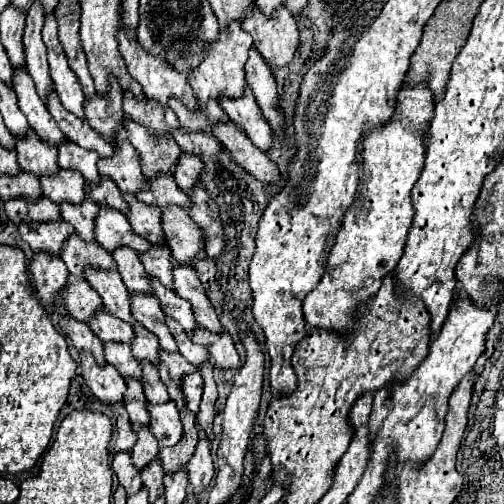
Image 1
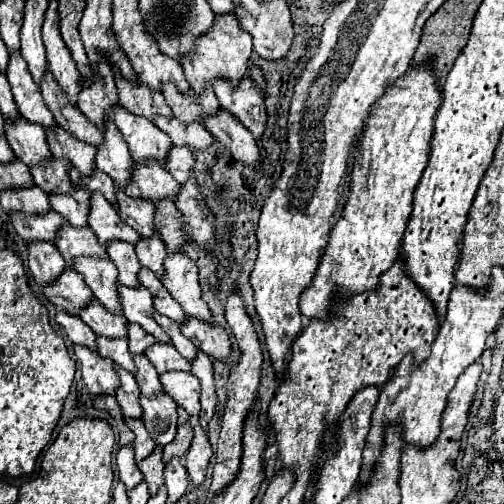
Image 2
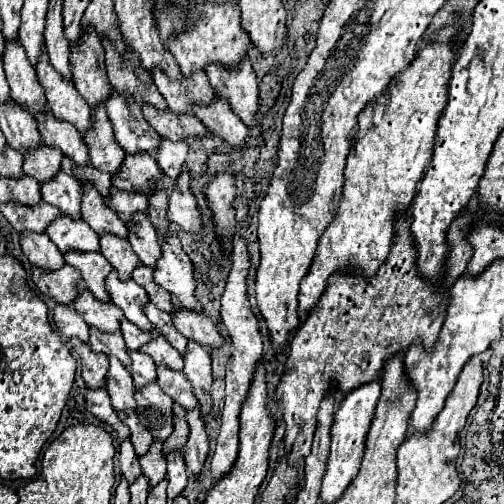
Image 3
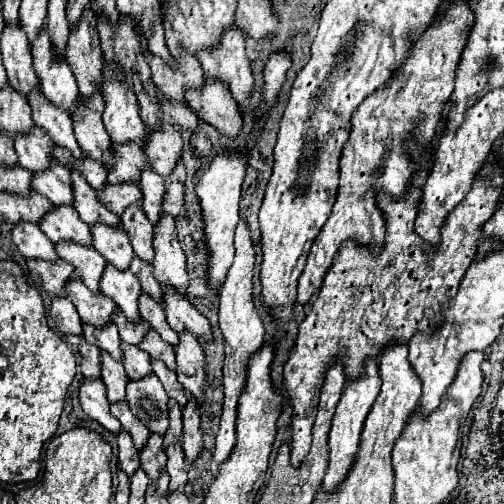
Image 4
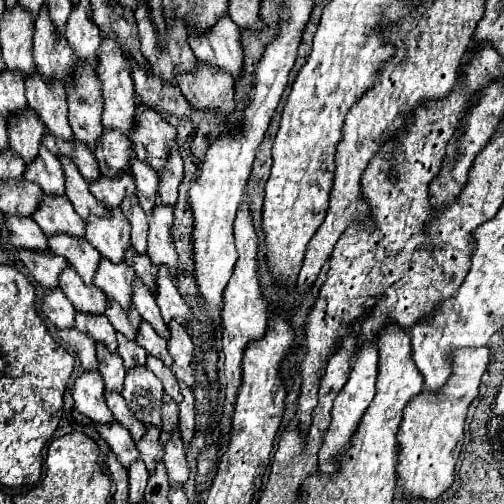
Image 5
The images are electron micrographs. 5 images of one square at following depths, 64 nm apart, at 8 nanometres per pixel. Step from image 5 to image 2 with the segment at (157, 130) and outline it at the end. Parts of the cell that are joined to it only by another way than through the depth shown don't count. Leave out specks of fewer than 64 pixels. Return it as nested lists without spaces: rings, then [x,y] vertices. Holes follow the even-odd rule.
[[[174,146],[172,148],[172,156],[168,156],[166,168],[168,168],[168,172],[172,172],[172,176],[176,178],[176,182],[180,186],[184,186],[184,182],[192,174],[194,162],[196,162],[196,158],[194,158],[194,154],[192,154],[190,148],[178,148],[178,146]]]

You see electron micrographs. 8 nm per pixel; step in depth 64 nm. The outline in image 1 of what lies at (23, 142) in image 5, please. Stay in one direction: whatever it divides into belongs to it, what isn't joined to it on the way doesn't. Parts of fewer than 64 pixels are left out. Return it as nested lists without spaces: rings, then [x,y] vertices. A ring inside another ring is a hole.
[[[60,170],[54,176],[40,178],[40,184],[44,188],[44,196],[48,196],[56,204],[82,204],[82,200],[86,198],[86,182],[80,172]]]

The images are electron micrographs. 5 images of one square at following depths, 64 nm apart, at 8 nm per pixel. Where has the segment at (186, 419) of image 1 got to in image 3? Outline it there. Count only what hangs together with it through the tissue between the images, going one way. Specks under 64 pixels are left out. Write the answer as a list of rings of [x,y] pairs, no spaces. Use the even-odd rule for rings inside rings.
[[[174,404],[174,432],[164,442],[164,454],[170,454],[172,450],[182,450],[188,442],[188,422],[186,422],[186,410],[180,404]]]

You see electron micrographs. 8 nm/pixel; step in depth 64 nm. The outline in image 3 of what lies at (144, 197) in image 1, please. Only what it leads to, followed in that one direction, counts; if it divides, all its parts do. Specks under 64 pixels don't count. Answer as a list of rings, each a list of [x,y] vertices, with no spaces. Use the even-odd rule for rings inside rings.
[[[126,154],[124,168],[120,168],[120,176],[112,178],[112,184],[126,192],[152,194],[156,188],[166,190],[164,172],[158,166],[154,156],[128,156]]]

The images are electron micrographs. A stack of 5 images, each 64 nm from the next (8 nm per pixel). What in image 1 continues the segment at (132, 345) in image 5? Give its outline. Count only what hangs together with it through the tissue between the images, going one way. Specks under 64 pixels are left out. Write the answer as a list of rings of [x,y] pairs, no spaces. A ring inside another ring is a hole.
[[[140,362],[142,364],[142,386],[144,386],[144,392],[148,396],[148,402],[150,404],[166,404],[170,402],[170,396],[166,392],[166,384],[160,380],[160,374],[156,370],[154,364],[148,364],[148,362]]]

